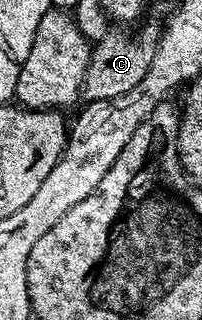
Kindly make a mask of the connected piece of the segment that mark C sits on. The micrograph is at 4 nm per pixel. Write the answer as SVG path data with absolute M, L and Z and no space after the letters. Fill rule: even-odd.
M146 22L138 27L140 30L132 38L123 31L126 29L115 28L100 42L94 43L81 91L84 103L125 96L125 92L137 88L137 84L145 80L145 72L149 72L149 64L153 64L153 56L161 33L160 23Z

